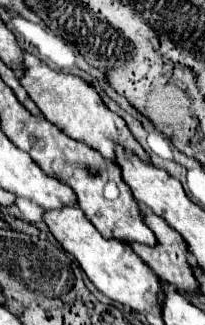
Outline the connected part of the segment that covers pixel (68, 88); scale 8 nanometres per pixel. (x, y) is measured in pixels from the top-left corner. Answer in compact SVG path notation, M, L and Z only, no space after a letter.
M25 53L25 67L27 69L25 75L21 77L21 85L27 89L29 97L35 101L35 105L41 109L47 121L53 121L69 137L93 147L95 151L105 155L105 159L113 159L113 151L117 147L125 147L127 151L133 151L137 157L149 163L149 155L125 127L125 121L105 107L99 93L89 83L85 83L81 77L49 69L31 53Z

